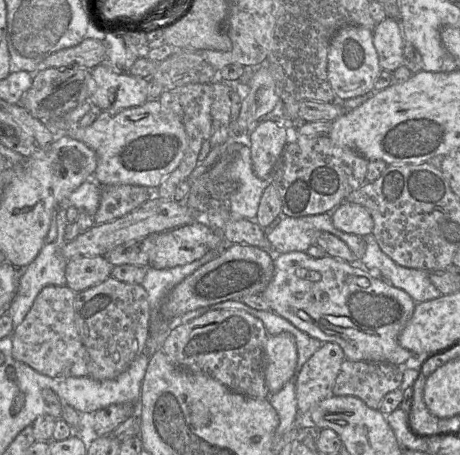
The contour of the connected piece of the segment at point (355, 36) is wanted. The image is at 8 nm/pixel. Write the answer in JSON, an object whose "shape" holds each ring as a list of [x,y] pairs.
{"shape":[[[359,26],[341,28],[330,42],[327,62],[328,81],[337,101],[345,101],[373,91],[381,71],[378,54],[373,45],[373,32]]]}

